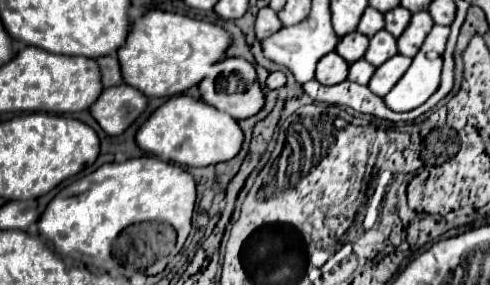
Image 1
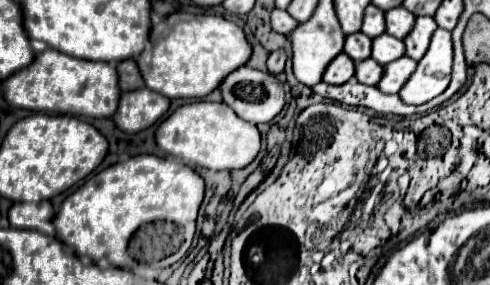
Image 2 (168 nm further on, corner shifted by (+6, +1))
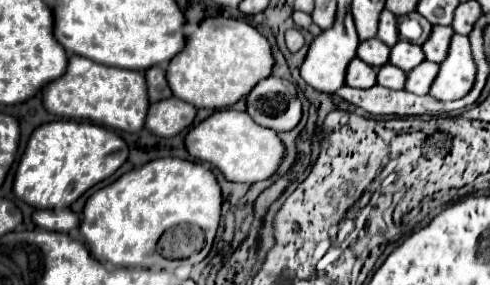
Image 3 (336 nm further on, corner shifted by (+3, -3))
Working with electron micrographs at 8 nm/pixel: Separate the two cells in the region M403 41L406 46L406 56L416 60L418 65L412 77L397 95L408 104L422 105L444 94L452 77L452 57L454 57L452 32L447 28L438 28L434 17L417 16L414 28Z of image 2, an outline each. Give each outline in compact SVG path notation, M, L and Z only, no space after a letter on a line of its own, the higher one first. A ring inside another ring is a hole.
M417 16L414 28L403 40L406 46L406 56L419 62L419 59L422 59L422 56L428 51L436 28L438 24L434 17Z
M436 28L428 51L419 59L412 77L397 93L404 102L422 105L444 94L452 77L452 43L452 32L447 28Z

